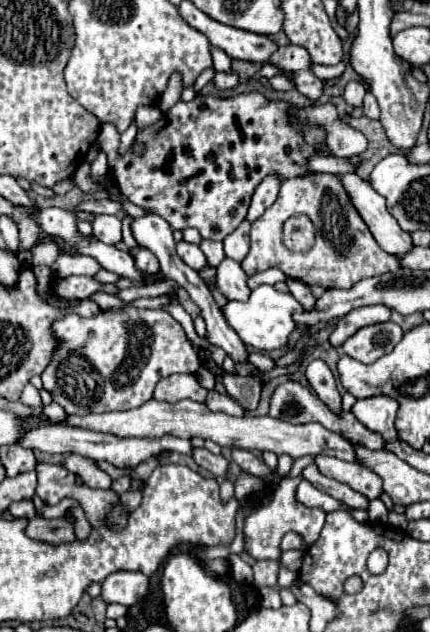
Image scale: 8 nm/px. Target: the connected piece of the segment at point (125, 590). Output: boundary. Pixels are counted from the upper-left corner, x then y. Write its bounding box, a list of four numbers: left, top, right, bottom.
[99,570,149,608]

